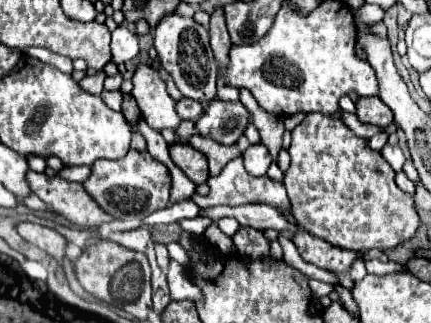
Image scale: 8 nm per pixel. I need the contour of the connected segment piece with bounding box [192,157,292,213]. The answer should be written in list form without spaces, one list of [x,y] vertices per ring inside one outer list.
[[[242,157],[230,161],[220,175],[216,177],[210,177],[208,179],[208,185],[210,185],[210,193],[206,197],[194,193],[192,201],[200,207],[216,207],[216,205],[228,205],[228,207],[238,207],[238,205],[246,205],[246,203],[264,203],[264,205],[270,205],[278,211],[286,211],[286,213],[292,213],[292,207],[290,207],[290,199],[286,195],[286,187],[282,181],[274,181],[270,179],[268,175],[262,175],[262,177],[254,177],[250,175],[244,165],[242,165]]]

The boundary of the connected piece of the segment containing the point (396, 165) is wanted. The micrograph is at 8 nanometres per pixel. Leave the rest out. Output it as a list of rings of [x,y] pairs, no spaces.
[[[386,145],[386,147],[382,149],[382,155],[384,155],[384,159],[392,165],[392,169],[394,169],[396,173],[402,171],[402,167],[404,167],[404,163],[406,163],[406,157],[404,157],[404,153],[402,153],[400,147],[390,147],[390,145]]]

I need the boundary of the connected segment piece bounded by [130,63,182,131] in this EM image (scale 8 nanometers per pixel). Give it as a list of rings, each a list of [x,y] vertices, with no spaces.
[[[138,63],[132,83],[134,89],[130,95],[136,99],[146,123],[154,131],[176,131],[182,119],[176,113],[176,101],[168,95],[166,83],[162,81],[160,73],[146,63]]]

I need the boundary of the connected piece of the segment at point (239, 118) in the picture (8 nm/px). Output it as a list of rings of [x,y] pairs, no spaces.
[[[214,99],[196,121],[196,129],[204,137],[212,137],[222,145],[234,145],[246,131],[252,115],[240,101]]]

